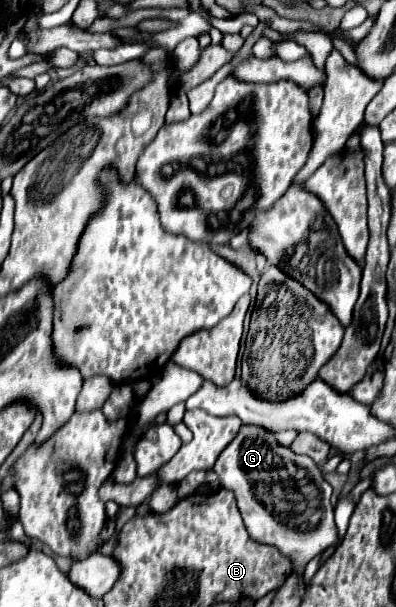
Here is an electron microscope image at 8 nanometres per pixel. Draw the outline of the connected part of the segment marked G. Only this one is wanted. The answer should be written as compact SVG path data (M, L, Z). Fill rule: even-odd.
M243 425L235 439L217 457L213 471L219 475L221 485L235 493L237 507L251 539L277 547L283 555L291 557L293 567L299 563L305 565L315 555L339 545L333 507L329 503L331 485L323 479L323 473L313 459L295 455L289 447L279 445L275 435L265 433L271 431ZM271 481L279 481L283 491L271 489Z

